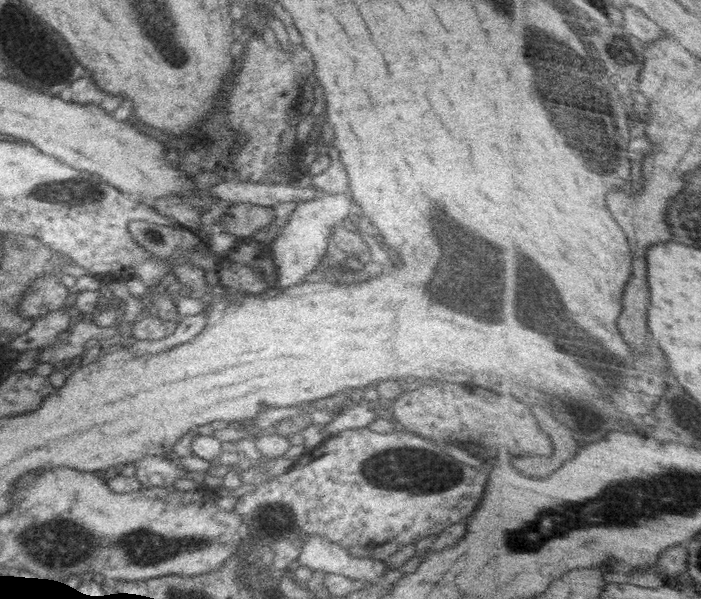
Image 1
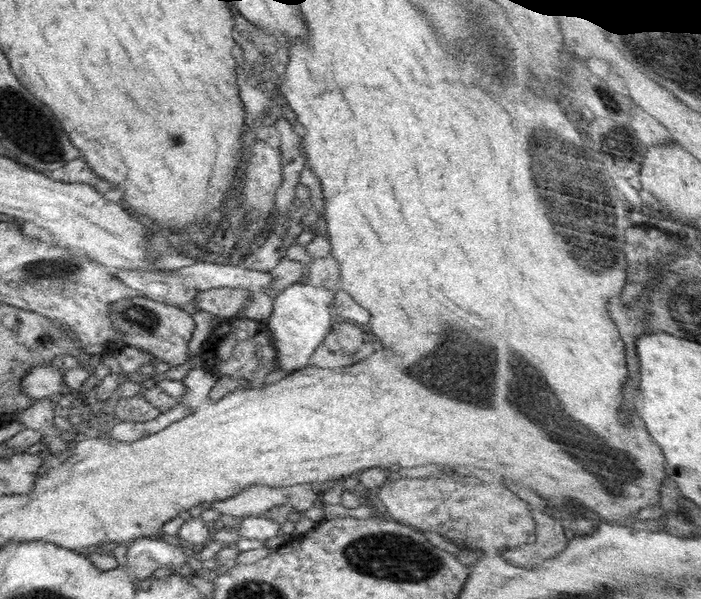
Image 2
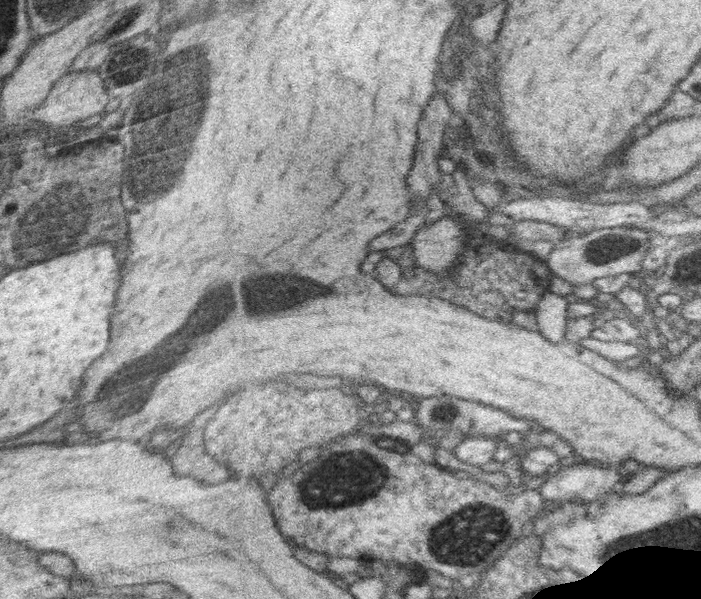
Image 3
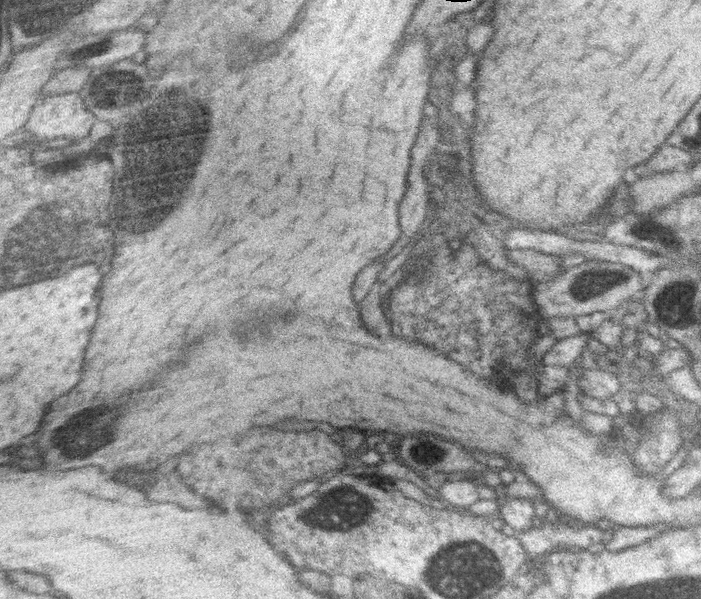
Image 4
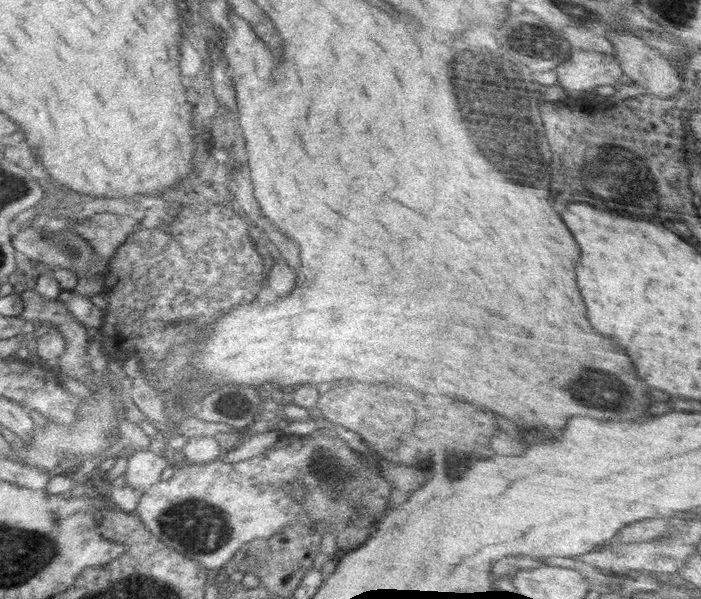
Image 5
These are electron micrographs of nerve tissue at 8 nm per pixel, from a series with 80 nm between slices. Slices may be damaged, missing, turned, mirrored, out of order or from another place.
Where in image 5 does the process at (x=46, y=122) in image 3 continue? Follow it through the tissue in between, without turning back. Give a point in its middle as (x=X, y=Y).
(x=588, y=70)

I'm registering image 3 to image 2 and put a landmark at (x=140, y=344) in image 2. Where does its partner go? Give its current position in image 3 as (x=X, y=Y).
(x=603, y=271)

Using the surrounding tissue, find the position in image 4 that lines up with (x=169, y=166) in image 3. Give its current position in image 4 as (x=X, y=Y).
(x=164, y=189)

